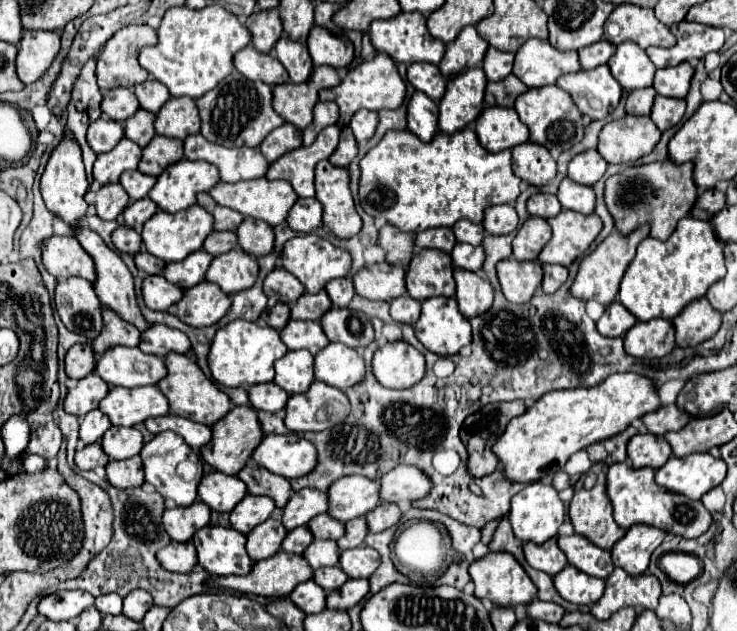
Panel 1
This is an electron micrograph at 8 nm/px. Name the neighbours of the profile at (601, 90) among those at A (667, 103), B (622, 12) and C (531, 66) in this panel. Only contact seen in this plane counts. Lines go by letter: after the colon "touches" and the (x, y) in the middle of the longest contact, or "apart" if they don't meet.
A: apart
B: apart
C: touches (567, 73)

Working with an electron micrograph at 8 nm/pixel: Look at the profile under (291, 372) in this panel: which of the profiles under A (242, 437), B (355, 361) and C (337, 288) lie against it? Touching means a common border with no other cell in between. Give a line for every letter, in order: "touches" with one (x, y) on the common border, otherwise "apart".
A: apart
B: touches (312, 368)
C: apart

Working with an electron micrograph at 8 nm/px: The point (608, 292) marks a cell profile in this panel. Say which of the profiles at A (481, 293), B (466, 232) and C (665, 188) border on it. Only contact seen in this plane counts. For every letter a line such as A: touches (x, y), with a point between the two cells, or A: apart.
A: apart
B: apart
C: touches (634, 230)

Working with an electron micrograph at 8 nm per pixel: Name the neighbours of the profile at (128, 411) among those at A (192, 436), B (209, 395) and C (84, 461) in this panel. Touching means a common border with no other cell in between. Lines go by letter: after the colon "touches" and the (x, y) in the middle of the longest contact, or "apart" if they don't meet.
A: touches (155, 416)
B: touches (163, 396)
C: apart

